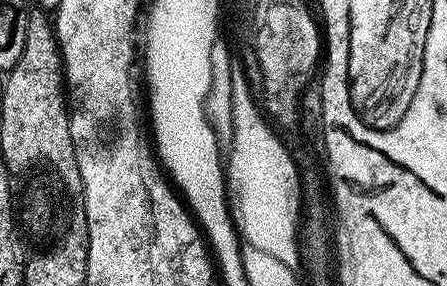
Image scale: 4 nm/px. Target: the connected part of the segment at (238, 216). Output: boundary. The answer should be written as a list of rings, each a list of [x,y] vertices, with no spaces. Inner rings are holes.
[[[237,87],[231,94],[233,122],[239,125],[239,149],[232,151],[225,165],[229,197],[233,202],[233,220],[242,240],[250,248],[265,251],[265,255],[273,255],[275,261],[298,266],[300,215],[294,209],[301,186],[292,153],[279,140],[276,130],[264,129],[263,122],[252,109],[247,93]]]

